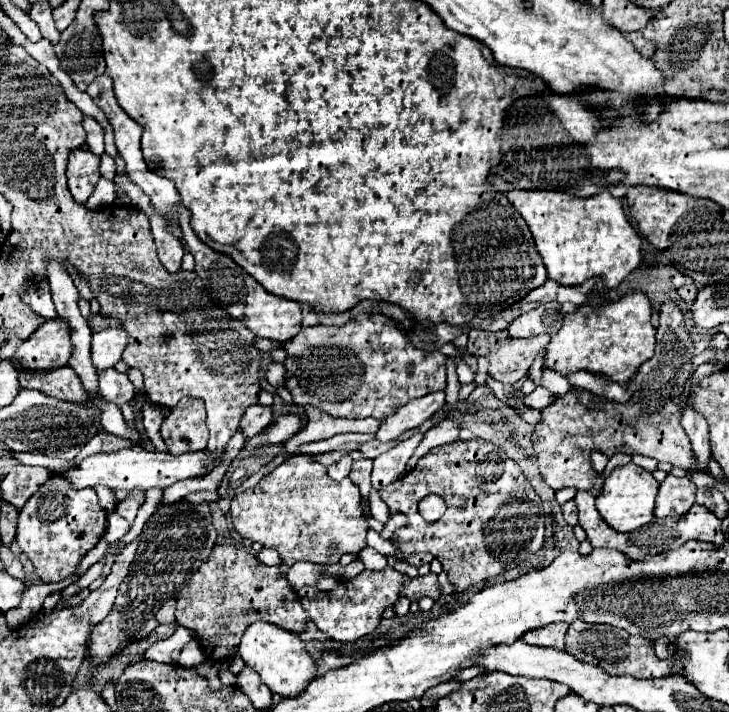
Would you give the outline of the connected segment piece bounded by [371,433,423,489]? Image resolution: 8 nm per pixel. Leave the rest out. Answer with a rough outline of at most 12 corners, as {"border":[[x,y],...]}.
{"border":[[421,433],[397,443],[373,461],[373,487],[405,475]]}

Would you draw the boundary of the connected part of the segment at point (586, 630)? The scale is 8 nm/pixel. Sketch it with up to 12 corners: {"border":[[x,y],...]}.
{"border":[[573,621],[565,649],[609,675],[655,679],[669,663],[623,629]]}

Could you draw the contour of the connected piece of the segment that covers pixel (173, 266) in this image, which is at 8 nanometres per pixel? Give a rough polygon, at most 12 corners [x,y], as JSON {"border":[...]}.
{"border":[[161,217],[148,218],[157,253],[169,273],[181,271],[185,249]]}

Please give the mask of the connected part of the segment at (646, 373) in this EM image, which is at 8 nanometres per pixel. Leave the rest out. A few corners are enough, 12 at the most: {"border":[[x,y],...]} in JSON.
{"border":[[681,307],[659,313],[655,355],[627,405],[567,393],[533,449],[553,489],[593,489],[593,447],[693,469],[679,423],[695,349]]}

